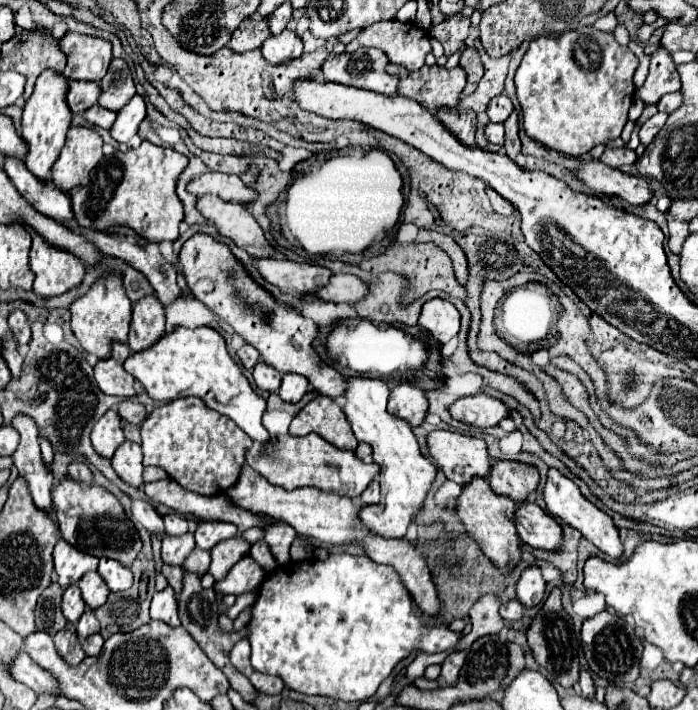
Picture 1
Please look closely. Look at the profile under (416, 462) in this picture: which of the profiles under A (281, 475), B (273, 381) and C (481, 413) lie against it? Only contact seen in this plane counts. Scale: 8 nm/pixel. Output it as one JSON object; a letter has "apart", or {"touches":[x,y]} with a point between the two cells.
{"A":{"touches":[378,467]},"B":"apart","C":"apart"}

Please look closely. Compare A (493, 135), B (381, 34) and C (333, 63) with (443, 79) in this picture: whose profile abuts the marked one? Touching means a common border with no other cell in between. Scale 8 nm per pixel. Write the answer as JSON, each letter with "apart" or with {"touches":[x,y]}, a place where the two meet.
{"A":"apart","B":{"touches":[405,67]},"C":{"touches":[392,75]}}

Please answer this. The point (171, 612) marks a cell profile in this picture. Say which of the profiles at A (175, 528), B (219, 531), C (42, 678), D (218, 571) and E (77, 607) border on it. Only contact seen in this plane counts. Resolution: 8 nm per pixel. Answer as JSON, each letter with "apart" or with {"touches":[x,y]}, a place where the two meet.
{"A":"apart","B":"apart","C":"apart","D":"apart","E":"apart"}

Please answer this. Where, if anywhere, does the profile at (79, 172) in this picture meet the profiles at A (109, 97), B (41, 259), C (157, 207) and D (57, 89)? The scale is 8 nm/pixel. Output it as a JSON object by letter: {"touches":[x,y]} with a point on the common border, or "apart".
{"A":"apart","B":"apart","C":{"touches":[89,178]},"D":{"touches":[59,153]}}

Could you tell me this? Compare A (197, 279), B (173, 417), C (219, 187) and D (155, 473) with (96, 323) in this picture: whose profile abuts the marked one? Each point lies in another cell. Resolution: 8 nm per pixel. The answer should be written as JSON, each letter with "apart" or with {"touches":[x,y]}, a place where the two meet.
{"A":"apart","B":"apart","C":"apart","D":"apart"}

